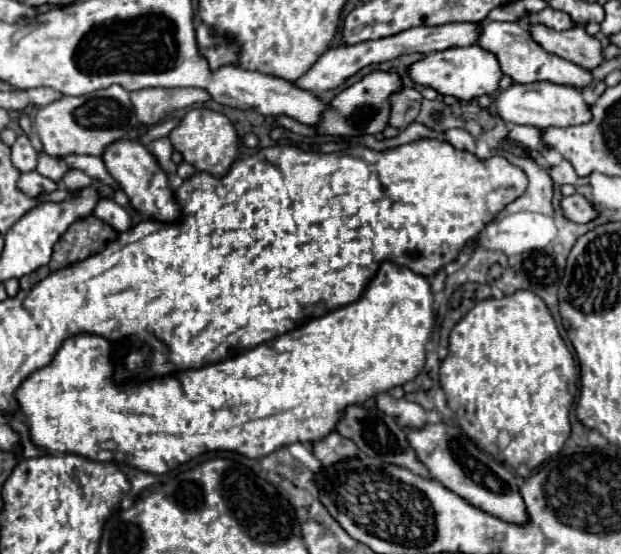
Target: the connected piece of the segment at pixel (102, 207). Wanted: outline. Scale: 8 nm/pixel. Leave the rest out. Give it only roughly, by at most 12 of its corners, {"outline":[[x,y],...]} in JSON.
{"outline":[[111,198],[97,202],[99,220],[117,232],[131,228],[129,214]]}

